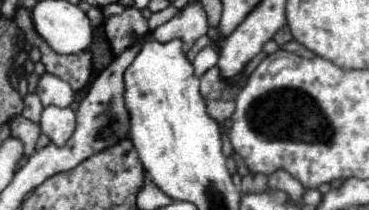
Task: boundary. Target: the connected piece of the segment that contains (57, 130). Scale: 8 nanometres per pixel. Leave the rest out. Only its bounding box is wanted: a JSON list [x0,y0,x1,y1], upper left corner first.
[41,106,75,146]

